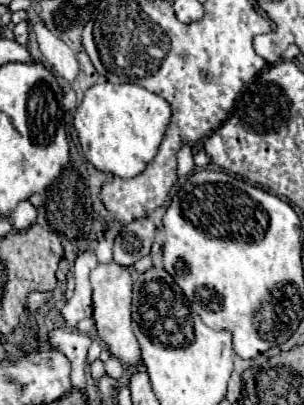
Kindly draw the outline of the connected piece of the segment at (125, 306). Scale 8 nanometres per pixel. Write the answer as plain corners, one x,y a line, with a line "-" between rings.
110,262
110,264
98,264
92,274
90,274
90,284
92,284
92,308
94,308
94,322
100,340
104,346
110,350
112,356
116,356
122,364
130,368
142,366
142,354
140,354
140,344
132,332
132,278
130,270

